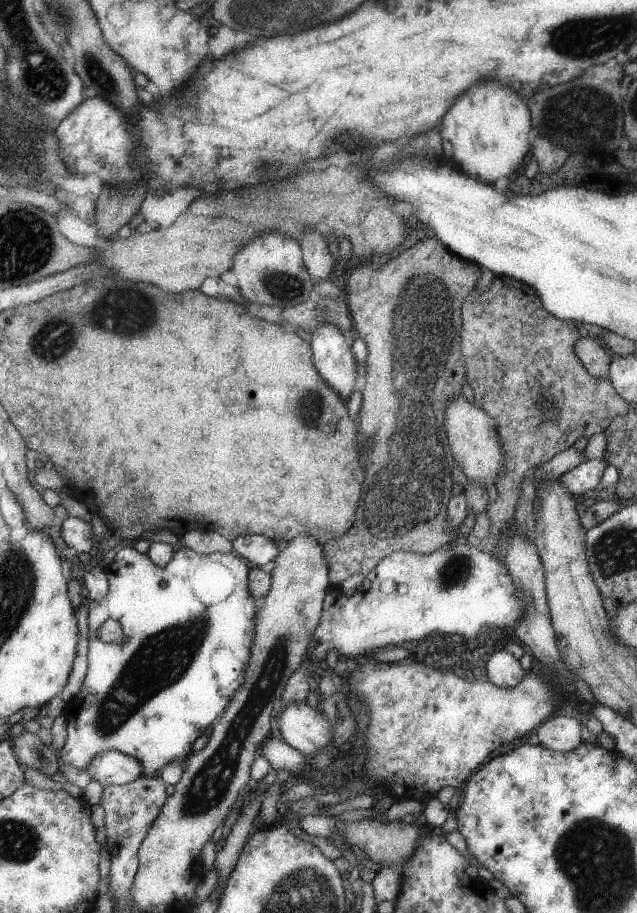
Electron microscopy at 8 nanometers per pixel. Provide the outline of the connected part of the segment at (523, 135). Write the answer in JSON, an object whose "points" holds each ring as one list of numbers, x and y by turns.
{"points":[[497,82,471,86,467,94,459,96,459,102,451,106,451,114,447,114,443,126,439,126,443,142,449,142,443,144,442,159,487,184,495,184,497,178,505,181,505,176,515,172,529,152,529,113,529,106,525,106,521,96]]}

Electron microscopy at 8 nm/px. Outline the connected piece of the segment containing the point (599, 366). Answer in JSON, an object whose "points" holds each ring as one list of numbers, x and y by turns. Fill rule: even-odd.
{"points":[[579,337,574,344,574,353,587,372,598,379,608,378,609,352,597,344,596,339]]}

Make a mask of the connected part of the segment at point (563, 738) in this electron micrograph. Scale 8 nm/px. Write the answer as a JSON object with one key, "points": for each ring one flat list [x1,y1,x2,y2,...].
{"points":[[551,716,535,728,538,742,555,752,569,752,579,746,579,722,572,717]]}

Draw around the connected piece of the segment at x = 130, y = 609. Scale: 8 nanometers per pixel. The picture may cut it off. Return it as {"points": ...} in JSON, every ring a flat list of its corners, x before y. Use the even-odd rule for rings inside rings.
{"points":[[125,547,117,552,115,560,104,566,106,580,108,581,107,595,103,600,89,602,88,624,90,628,90,653,89,670,81,687,81,692,65,706,63,714,67,720,67,740,61,749,63,761,80,769,87,769,91,761,97,754,117,749,119,752,128,754,136,758,142,766,142,774,146,777,159,777,159,772,163,766,170,762,178,762,182,766,186,760,185,756,191,752,191,744,197,736,201,736,209,724,217,721,223,714,230,698,243,685,244,673,247,670,248,659,251,654,252,639,254,638,254,626,256,614,259,614,259,603,255,600,249,590,249,570,244,560,231,553,209,553,200,555,187,547,177,550,171,560,163,568,157,568,145,553,137,553,133,547],[114,618,123,625,125,634,124,640,120,643,105,642,99,634,100,628,106,620]]}

